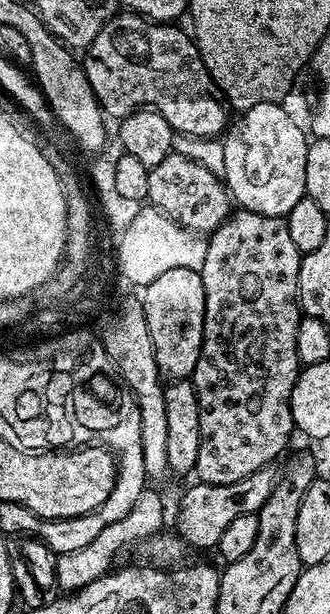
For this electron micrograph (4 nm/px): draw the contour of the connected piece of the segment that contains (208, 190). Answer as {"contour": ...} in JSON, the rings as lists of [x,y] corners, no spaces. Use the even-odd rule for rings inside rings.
{"contour":[[[169,152],[167,158],[159,162],[159,166],[150,168],[149,181],[151,190],[148,203],[189,232],[214,232],[231,215],[231,197],[224,179],[212,174],[203,174],[201,165],[183,154]]]}

